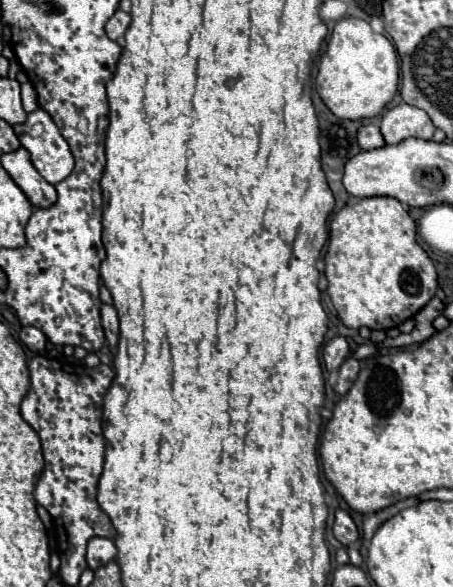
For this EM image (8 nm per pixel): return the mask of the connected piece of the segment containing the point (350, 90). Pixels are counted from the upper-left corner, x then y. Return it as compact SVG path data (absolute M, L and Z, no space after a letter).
M349 16L335 24L315 78L321 100L335 116L349 120L373 118L395 96L399 84L397 52L392 41L377 32L379 28L385 29L381 16L371 17L371 23Z

